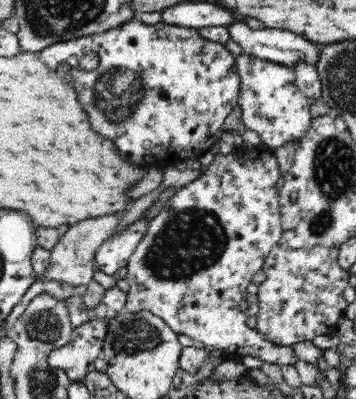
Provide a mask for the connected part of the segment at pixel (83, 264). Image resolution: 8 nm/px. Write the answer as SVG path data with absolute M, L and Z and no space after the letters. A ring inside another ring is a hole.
M121 210L115 214L87 218L70 225L68 230L57 240L57 244L51 248L49 266L43 274L38 276L38 279L66 282L75 287L89 284L93 280L93 263L97 249L116 233L116 227L122 221L125 212L125 210Z

